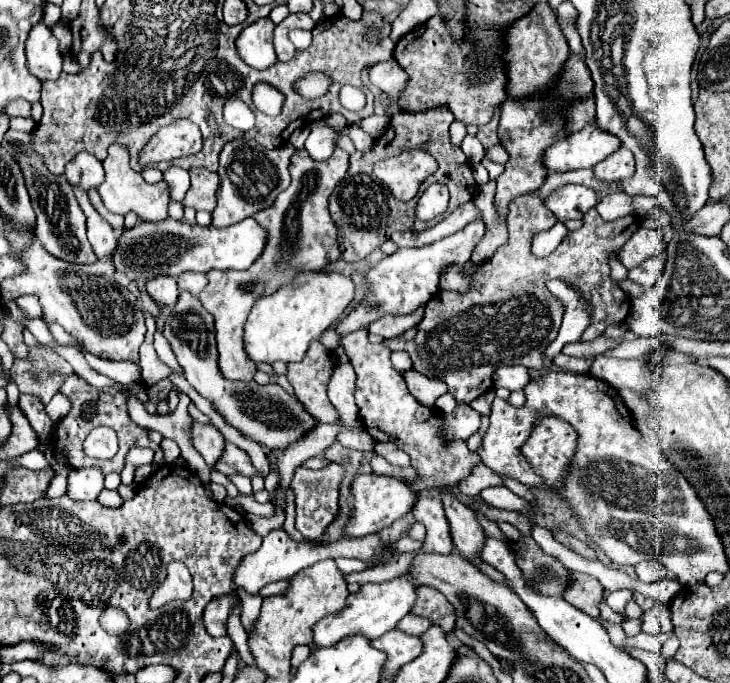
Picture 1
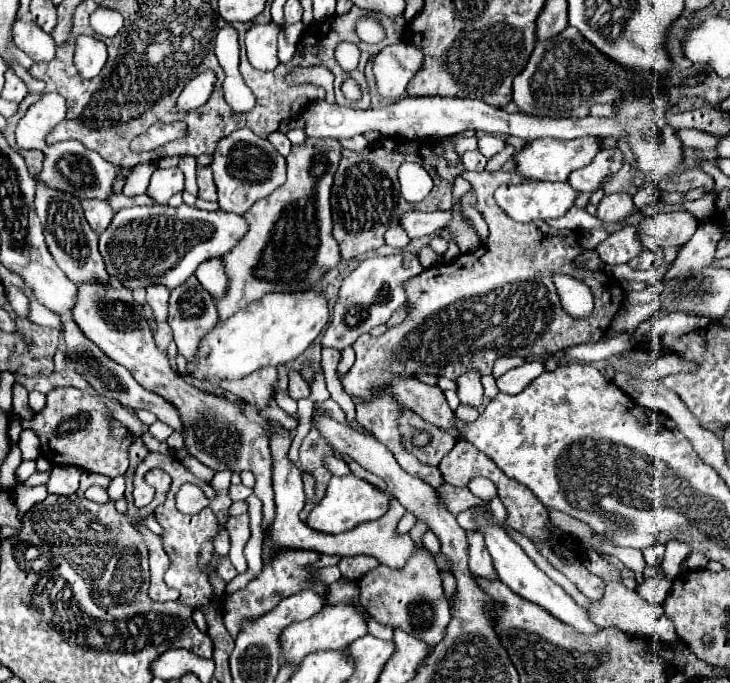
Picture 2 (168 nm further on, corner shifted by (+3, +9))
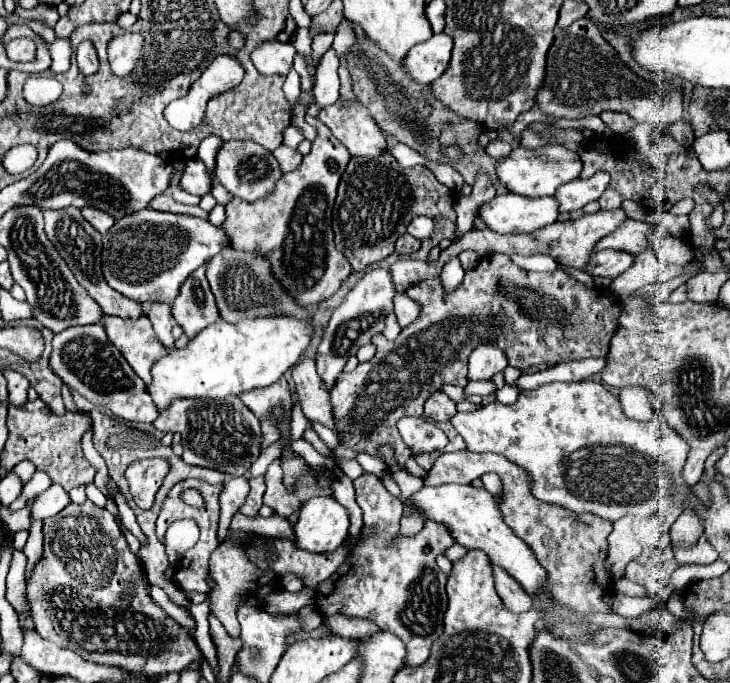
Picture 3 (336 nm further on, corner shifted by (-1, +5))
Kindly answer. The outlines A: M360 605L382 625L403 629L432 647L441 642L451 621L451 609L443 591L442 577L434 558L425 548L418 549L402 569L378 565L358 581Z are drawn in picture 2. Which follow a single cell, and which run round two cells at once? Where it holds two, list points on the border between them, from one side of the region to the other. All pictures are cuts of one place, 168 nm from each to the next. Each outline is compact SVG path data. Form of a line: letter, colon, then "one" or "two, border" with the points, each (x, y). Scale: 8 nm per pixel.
A: one

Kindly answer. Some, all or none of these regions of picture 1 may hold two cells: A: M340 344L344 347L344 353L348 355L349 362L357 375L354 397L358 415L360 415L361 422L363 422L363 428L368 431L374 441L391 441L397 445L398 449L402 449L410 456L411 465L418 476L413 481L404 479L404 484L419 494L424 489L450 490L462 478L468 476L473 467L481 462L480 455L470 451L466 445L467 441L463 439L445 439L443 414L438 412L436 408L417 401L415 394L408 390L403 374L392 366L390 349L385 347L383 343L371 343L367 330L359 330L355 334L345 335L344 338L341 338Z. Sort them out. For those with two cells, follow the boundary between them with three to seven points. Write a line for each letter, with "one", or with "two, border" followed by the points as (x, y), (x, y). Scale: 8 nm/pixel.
A: one

